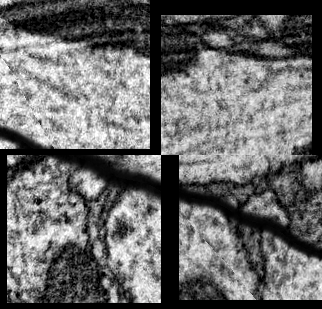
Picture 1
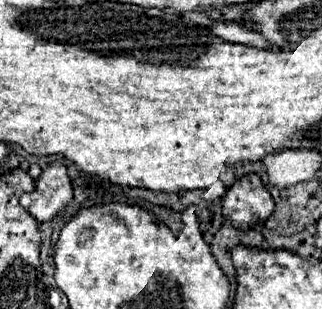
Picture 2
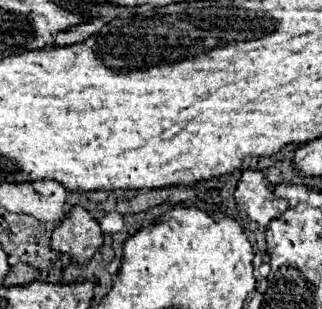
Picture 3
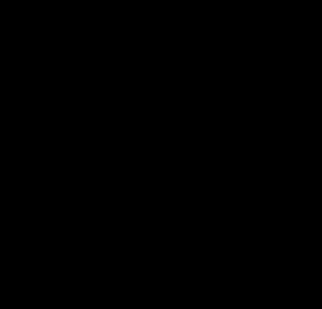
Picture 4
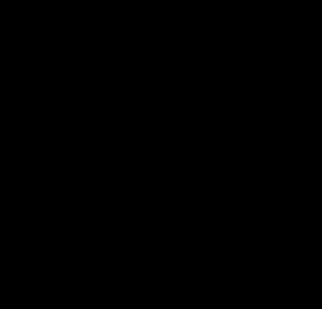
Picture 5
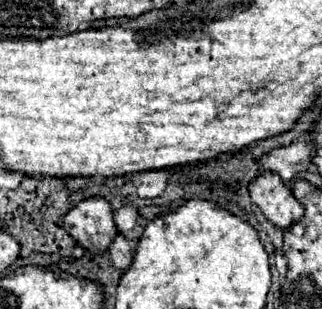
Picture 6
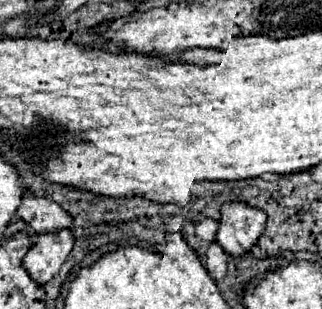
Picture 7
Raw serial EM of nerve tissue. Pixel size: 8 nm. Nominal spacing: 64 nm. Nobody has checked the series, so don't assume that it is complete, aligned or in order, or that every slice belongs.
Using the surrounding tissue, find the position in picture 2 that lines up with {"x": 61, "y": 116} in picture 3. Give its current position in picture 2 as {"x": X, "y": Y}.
{"x": 246, "y": 111}

